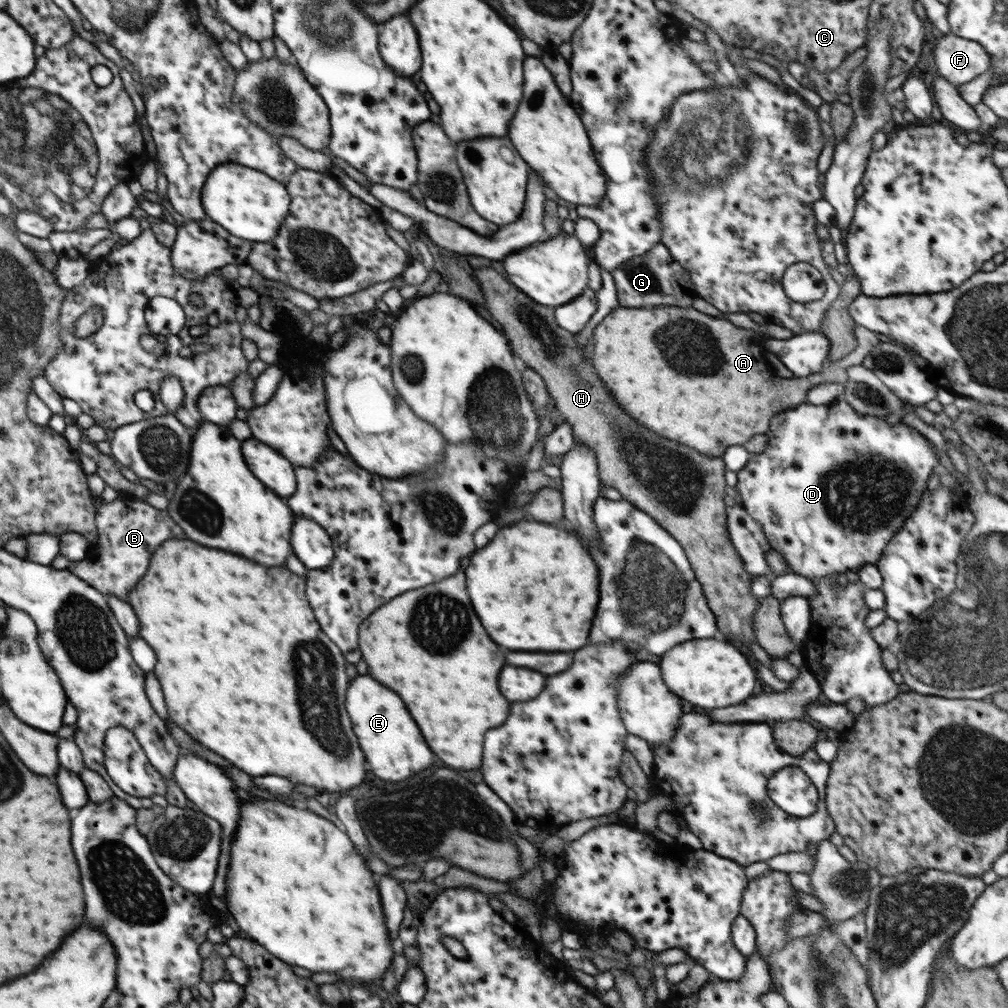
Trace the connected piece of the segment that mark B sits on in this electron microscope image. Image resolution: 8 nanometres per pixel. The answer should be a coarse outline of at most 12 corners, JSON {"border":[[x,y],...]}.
{"border":[[146,500],[98,501],[98,540],[68,568],[128,601],[166,541],[186,539]]}

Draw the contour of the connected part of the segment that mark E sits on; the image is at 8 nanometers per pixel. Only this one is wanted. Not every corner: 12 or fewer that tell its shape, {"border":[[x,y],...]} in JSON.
{"border":[[372,676],[345,707],[366,762],[400,782],[434,754],[402,698]]}

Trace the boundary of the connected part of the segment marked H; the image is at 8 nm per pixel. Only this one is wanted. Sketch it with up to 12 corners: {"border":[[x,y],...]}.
{"border":[[492,268],[486,308],[598,476],[686,553],[720,637],[760,600],[730,542],[721,457],[648,432],[575,333]]}

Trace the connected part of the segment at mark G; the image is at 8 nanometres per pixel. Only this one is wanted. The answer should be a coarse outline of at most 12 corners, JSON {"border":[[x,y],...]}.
{"border":[[661,242],[612,276],[624,308],[692,306],[689,272]]}

